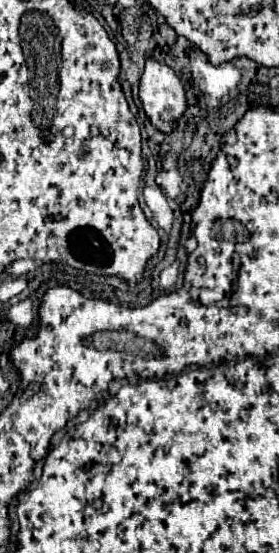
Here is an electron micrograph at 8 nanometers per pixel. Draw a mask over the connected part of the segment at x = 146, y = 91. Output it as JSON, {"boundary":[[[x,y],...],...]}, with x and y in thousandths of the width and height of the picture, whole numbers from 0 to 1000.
{"boundary":[[[545,105],[523,108],[523,123],[516,123],[516,134],[509,134],[509,145],[502,145],[502,181],[509,181],[509,192],[516,192],[538,221],[588,242],[609,242],[631,231],[638,217],[652,213],[652,206],[674,195],[659,159],[645,152],[638,137],[624,134],[624,127],[602,123],[595,116],[545,108]]]}

